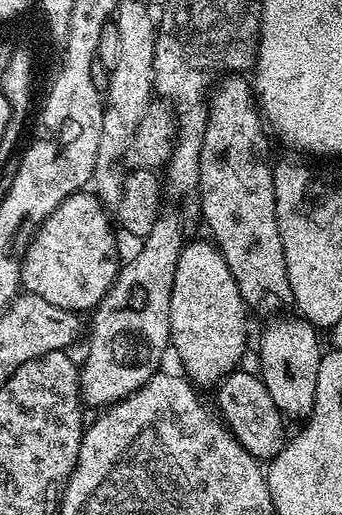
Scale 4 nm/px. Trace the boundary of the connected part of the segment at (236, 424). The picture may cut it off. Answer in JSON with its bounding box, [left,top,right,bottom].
[215,371,286,463]

